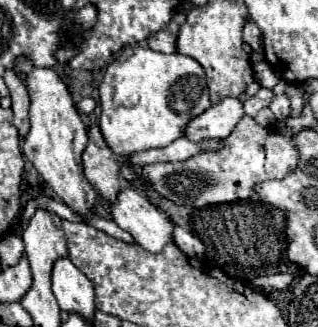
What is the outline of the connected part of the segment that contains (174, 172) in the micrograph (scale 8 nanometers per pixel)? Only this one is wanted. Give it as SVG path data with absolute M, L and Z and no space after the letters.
M247 114L223 142L225 144L219 150L205 150L203 154L195 154L195 158L189 158L187 162L161 162L143 166L143 174L153 190L163 198L175 204L203 208L209 204L229 204L245 200L255 194L255 184L285 178L299 164L299 150L293 136L279 134L271 126L259 126L255 118Z

